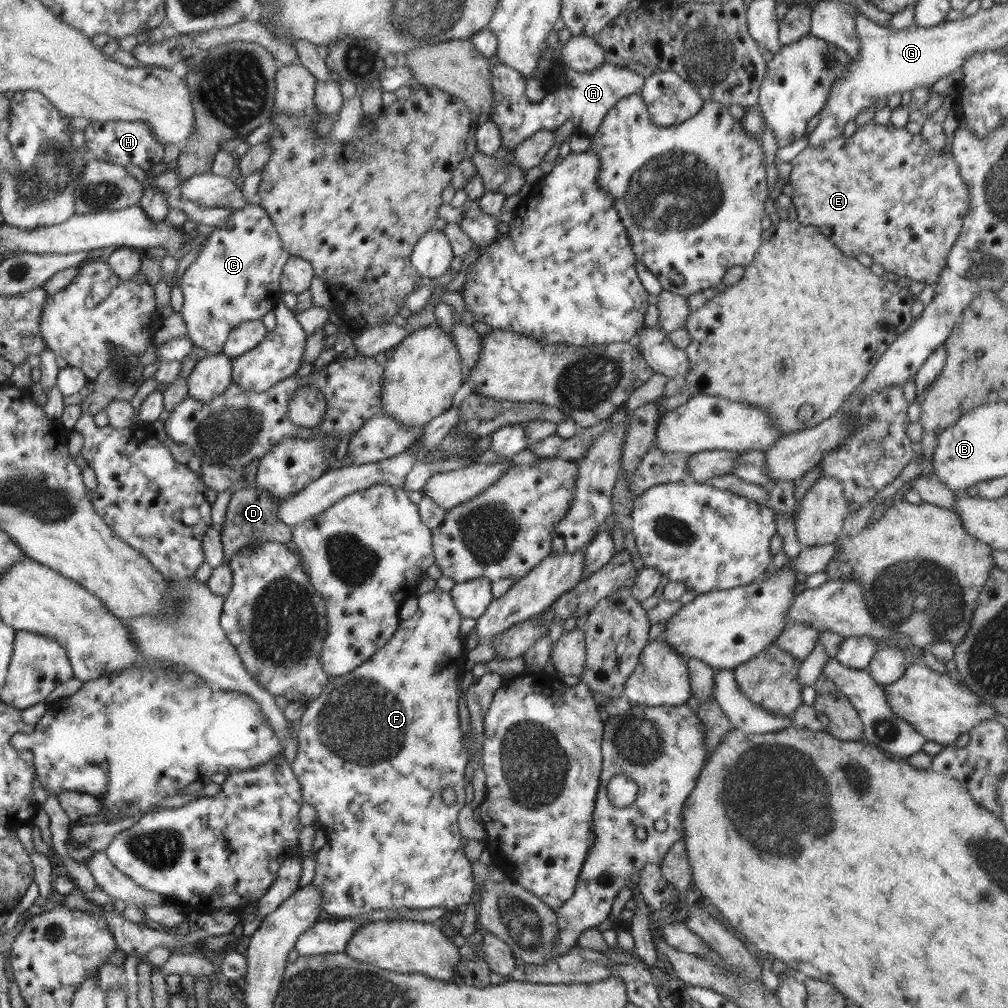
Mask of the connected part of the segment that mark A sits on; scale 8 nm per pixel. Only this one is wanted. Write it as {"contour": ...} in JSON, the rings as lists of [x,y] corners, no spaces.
{"contour":[[[604,63],[598,69],[588,73],[572,74],[572,82],[560,86],[558,92],[554,92],[554,98],[550,98],[552,92],[548,92],[540,102],[531,102],[525,94],[526,77],[520,72],[505,64],[492,65],[492,93],[493,107],[491,120],[500,129],[502,138],[501,150],[498,155],[503,158],[506,150],[514,150],[522,141],[532,136],[536,131],[548,129],[555,131],[566,120],[571,120],[574,126],[581,128],[590,136],[596,134],[602,124],[606,113],[621,99],[629,94],[641,94],[645,84],[645,78],[622,66]]]}

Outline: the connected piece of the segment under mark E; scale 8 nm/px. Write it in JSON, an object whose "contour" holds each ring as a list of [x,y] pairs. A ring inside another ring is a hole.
{"contour":[[[871,122],[864,126],[858,126],[851,137],[846,138],[840,135],[821,146],[810,145],[789,162],[792,165],[789,178],[789,184],[793,188],[791,200],[796,209],[797,221],[805,225],[815,226],[824,236],[828,237],[830,242],[834,243],[834,246],[841,253],[849,257],[854,258],[858,254],[868,254],[873,262],[883,266],[885,271],[894,272],[899,277],[908,276],[916,282],[934,286],[937,283],[936,280],[939,278],[940,271],[946,266],[949,250],[952,250],[952,245],[960,234],[965,214],[968,214],[969,211],[969,200],[971,198],[955,160],[951,146],[942,149],[942,151],[934,151],[921,133],[912,134],[905,127],[896,128],[890,122],[885,125]]]}

